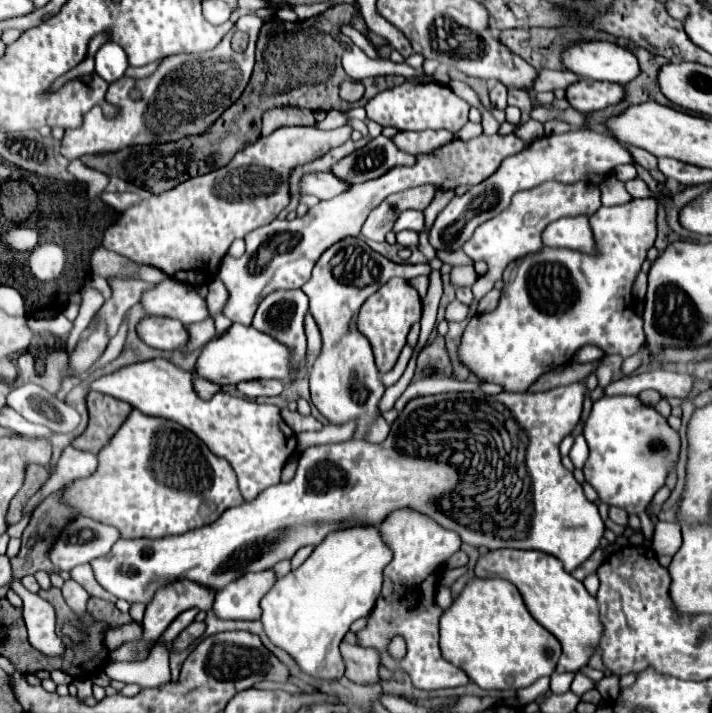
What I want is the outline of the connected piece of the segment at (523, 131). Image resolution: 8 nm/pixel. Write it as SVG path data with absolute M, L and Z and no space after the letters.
M529 120L529 122L519 124L519 126L515 128L515 135L519 138L523 138L525 142L537 140L537 138L543 136L543 124Z

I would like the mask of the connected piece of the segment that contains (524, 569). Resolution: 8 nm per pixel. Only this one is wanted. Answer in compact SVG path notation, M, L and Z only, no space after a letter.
M491 550L479 558L475 574L479 578L505 578L519 588L531 616L537 618L539 624L547 628L563 646L557 672L579 672L589 664L603 636L599 606L585 590L583 582L567 574L555 556L539 550Z

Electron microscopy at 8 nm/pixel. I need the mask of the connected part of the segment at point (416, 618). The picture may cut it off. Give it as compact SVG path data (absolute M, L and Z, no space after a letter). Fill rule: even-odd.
M393 512L385 524L379 528L383 542L389 546L393 552L393 560L385 566L383 570L383 590L377 598L375 608L367 616L367 626L357 632L357 644L363 648L373 648L379 652L379 662L389 670L397 672L403 670L405 674L411 676L411 682L419 690L439 690L439 688L455 688L455 686L465 686L469 682L467 674L461 668L455 668L451 662L447 662L441 656L439 650L439 618L443 610L435 602L435 590L439 584L439 576L443 572L443 564L461 548L461 538L453 530L441 528L435 520L429 520L429 516L421 516L419 512ZM393 636L401 636L407 644L407 652L403 658L393 658L389 654L389 644Z

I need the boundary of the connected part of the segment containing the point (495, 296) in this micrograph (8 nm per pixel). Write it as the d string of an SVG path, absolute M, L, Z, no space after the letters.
M499 290L487 292L487 294L479 300L479 304L477 304L477 314L493 312L493 310L497 308L497 304L499 304L499 298L501 298L501 292L499 292Z

